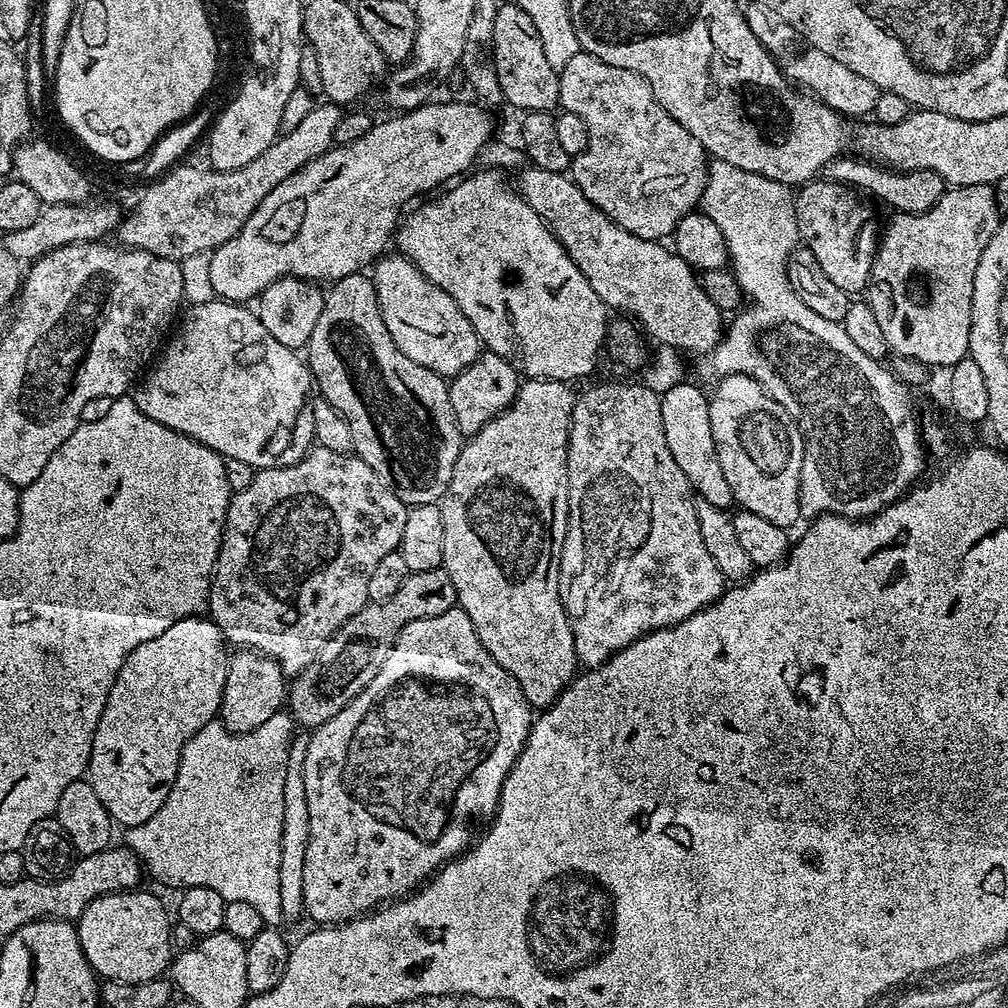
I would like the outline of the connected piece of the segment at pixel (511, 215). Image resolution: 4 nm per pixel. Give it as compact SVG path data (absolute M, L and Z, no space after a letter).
M494 168L476 171L444 190L449 192L441 191L435 198L425 199L421 208L413 207L399 221L394 233L399 255L418 266L434 286L446 290L458 302L458 310L466 314L470 326L474 326L481 345L498 354L498 358L506 358L521 377L573 382L590 375L606 344L609 308L594 294L586 274L578 270L574 258L566 254L546 222L534 214L519 191L508 189L505 173Z

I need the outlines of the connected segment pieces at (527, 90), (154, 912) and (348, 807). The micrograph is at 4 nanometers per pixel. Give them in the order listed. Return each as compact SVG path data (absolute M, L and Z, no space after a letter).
M501 3L498 18L494 18L494 42L492 43L494 70L498 74L498 86L502 90L504 100L524 112L552 112L560 102L560 74L557 65L546 58L546 50L542 46L542 38L538 34L538 26L534 26L530 14L522 10L519 3Z
M144 891L100 896L86 906L75 925L82 950L97 977L126 982L131 986L159 980L169 971L174 959L170 912L164 909L163 902L154 893Z
M459 606L446 610L446 614L438 614L434 618L418 618L418 622L409 622L400 631L400 637L396 639L396 645L390 650L390 654L386 654L386 662L382 662L382 670L378 670L378 674L374 674L374 678L370 678L370 686L366 686L362 690L362 694L355 696L338 714L334 714L334 718L330 718L330 722L321 724L319 728L315 729L308 736L308 749L306 750L306 762L304 763L304 781L306 782L306 806L310 813L310 842L306 842L306 867L302 870L302 894L304 895L304 910L307 919L312 919L311 923L316 926L347 924L349 920L355 920L357 916L363 916L379 909L381 906L387 905L389 902L403 900L404 897L413 895L417 889L427 884L444 865L449 864L451 860L467 852L477 837L487 829L492 819L496 816L498 802L502 794L502 786L506 782L514 762L522 754L524 743L528 741L528 734L532 730L533 719L534 710L526 702L526 694L522 694L522 686L518 686L516 679L506 670L502 670L502 666L498 666L498 662L494 662L494 658L486 650L486 646L482 646L482 642L474 630L474 622L470 622L470 618Z

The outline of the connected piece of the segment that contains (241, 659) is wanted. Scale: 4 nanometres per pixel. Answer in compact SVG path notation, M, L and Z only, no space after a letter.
M236 650L231 653L228 661L228 673L226 674L226 686L222 690L222 702L218 713L218 719L221 724L226 725L232 732L258 730L258 726L262 726L262 722L267 722L269 718L274 718L274 714L281 711L285 704L286 677L276 660L263 656L261 652L251 650Z

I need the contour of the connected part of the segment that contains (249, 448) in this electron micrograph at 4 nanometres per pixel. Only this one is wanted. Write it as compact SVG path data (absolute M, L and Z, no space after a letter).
M213 298L193 304L188 310L183 313L184 321L183 316L179 321L180 329L178 324L163 345L160 361L158 356L147 369L148 377L146 372L135 385L136 408L146 418L154 418L154 422L162 422L162 426L170 426L170 430L178 430L213 448L225 460L239 458L257 470L290 466L311 452L316 435L313 401L308 400L308 395L314 392L314 381L305 357L297 349L278 342L262 326L257 313L243 303Z

